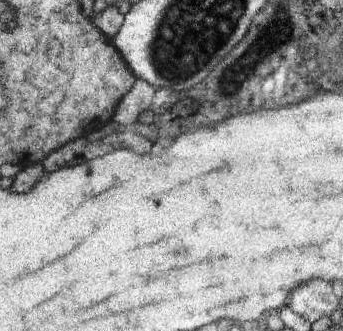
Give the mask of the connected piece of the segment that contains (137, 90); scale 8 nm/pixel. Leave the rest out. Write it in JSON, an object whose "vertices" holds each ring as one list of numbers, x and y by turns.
{"vertices":[[138,78,134,89,123,99,117,107,115,121,120,125,135,124,140,121,141,115,153,108,155,94,158,88,146,80]]}

